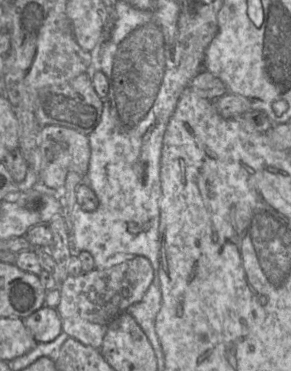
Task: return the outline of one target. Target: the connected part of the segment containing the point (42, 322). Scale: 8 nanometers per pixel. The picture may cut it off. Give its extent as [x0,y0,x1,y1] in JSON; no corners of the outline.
[23,306,63,343]

